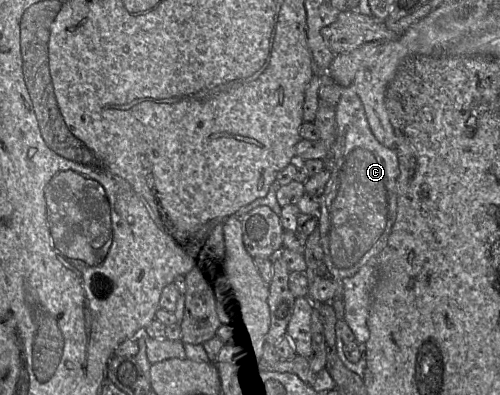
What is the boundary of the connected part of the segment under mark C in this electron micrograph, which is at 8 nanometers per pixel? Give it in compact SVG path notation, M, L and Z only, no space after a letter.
M353 85L342 87L335 120L336 140L331 157L325 160L330 178L319 198L318 230L328 277L342 282L344 319L357 344L365 345L371 294L377 282L375 259L387 244L397 214L399 162L396 151L382 145L372 133Z

